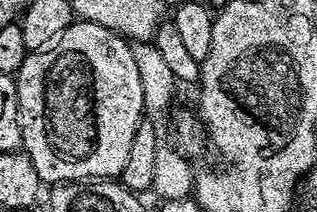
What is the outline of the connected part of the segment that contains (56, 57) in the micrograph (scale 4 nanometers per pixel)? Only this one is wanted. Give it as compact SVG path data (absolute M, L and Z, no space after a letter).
M79 19L72 22L58 35L58 39L49 48L31 51L24 58L20 70L16 74L18 85L18 127L22 129L21 147L30 157L39 181L54 180L53 182L79 181L90 176L121 177L126 163L129 162L133 150L133 139L136 136L137 124L144 118L142 107L142 91L140 90L140 70L136 70L136 58L133 47L123 39L117 31L111 31L91 20Z

